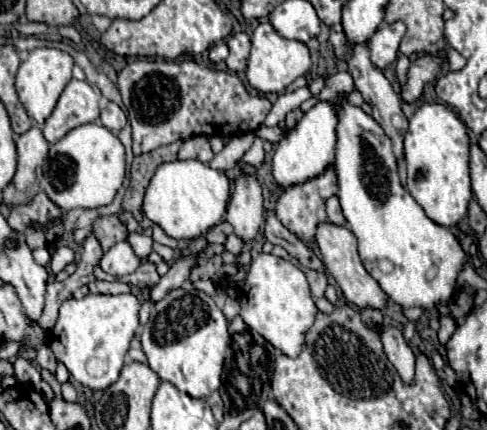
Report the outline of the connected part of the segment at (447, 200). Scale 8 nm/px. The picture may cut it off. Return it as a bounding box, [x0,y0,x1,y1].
[405,103,471,227]

